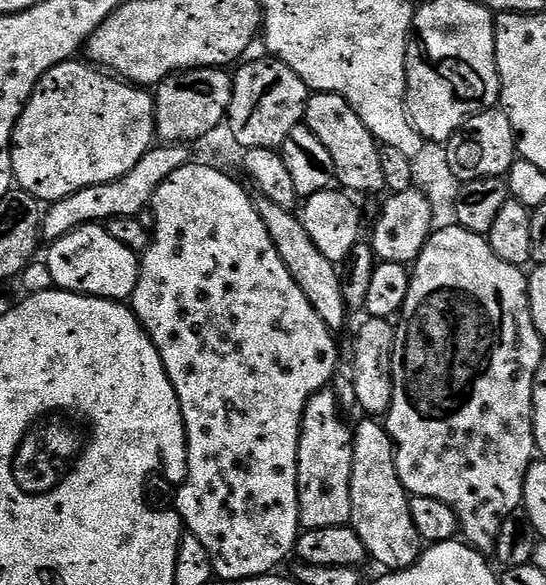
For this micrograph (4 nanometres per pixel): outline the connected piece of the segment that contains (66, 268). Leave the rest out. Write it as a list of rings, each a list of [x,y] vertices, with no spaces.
[[[104,225],[81,226],[58,238],[48,249],[49,280],[56,289],[85,294],[88,298],[132,299],[141,275],[139,256],[131,252],[131,248],[119,244]]]

